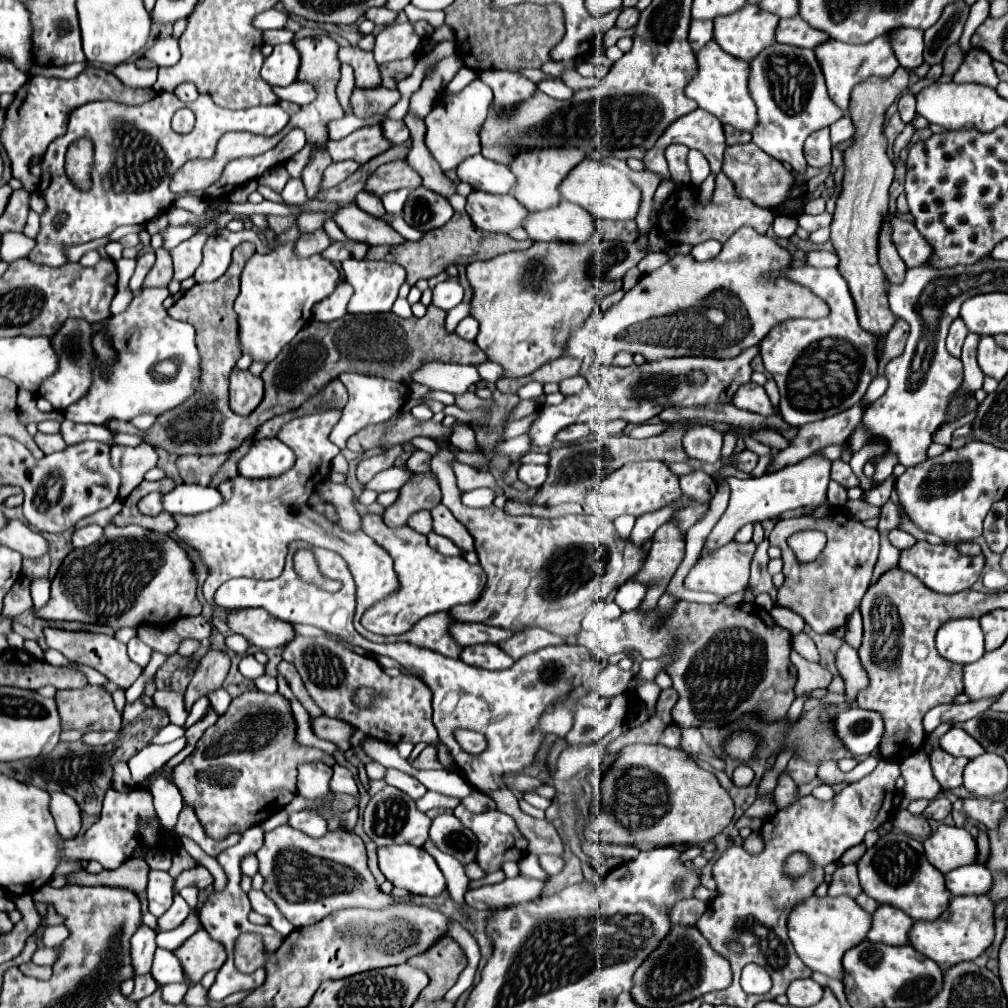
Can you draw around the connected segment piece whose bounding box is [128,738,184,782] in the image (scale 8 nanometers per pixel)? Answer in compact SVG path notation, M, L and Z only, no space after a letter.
M178 738L170 744L162 744L162 746L150 746L144 748L142 752L138 752L130 762L130 772L132 778L136 782L142 782L148 774L152 774L154 770L158 770L160 766L164 766L174 754L178 754L178 748L184 748L184 738Z

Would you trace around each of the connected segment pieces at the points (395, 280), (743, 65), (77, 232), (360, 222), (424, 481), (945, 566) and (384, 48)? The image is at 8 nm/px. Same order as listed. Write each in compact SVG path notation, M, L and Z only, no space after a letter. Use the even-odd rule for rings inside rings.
M344 260L342 262L346 282L352 284L354 296L348 304L348 312L352 314L368 314L368 312L388 312L398 298L398 288L406 280L406 270L400 264L392 262L376 262L376 260Z
M714 40L696 52L696 62L696 76L692 76L684 88L686 98L694 100L698 108L714 114L722 124L752 132L752 126L756 126L756 104L752 104L752 98L748 96L748 62L728 56Z
M158 92L156 98L140 106L128 106L118 102L90 102L72 112L68 132L54 140L42 154L42 180L40 196L46 208L40 216L40 232L34 238L36 246L26 256L30 262L46 266L64 266L68 256L64 248L78 246L96 238L108 236L114 228L124 224L144 224L166 212L174 204L174 192L170 192L172 174L184 166L186 160L208 158L216 150L216 142L230 130L242 130L262 136L274 136L286 126L286 112L280 104L254 106L246 110L226 110L216 106L210 96L198 96L198 100L184 104L172 92ZM178 108L190 108L196 116L194 132L178 134L172 130L172 114ZM78 138L90 138L94 144L94 164L90 170L92 186L80 190L64 170L66 146ZM58 212L68 212L68 220L62 228L54 228Z
M344 206L340 210L334 212L334 222L338 224L338 228L352 240L360 240L366 242L370 246L380 246L380 244L404 244L406 240L392 228L388 228L388 224L382 224L380 218L368 216L366 212L362 212L358 206Z
M416 476L400 488L398 500L386 508L384 522L388 526L404 526L410 514L418 510L432 510L440 504L440 486L436 476Z
M916 542L912 548L902 550L900 560L898 560L900 570L914 574L926 588L940 594L956 594L956 592L972 588L976 580L980 578L984 566L986 566L986 558L982 554L962 556L954 544L946 544L946 542L938 546L932 546L928 542Z
M390 24L382 28L376 34L374 44L374 60L376 64L384 64L390 60L402 60L416 54L416 46L420 44L420 38L414 34L412 24Z

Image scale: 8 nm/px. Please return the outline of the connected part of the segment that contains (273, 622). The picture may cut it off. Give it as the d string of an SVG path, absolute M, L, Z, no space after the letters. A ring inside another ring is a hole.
M238 608L226 616L232 632L242 634L252 646L260 650L288 644L296 636L292 624L270 616L264 608Z

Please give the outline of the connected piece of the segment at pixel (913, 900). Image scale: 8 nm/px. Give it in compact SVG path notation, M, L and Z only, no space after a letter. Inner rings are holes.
M896 828L880 836L878 842L858 860L858 876L862 890L870 898L900 908L912 920L936 920L952 896L944 886L944 874L928 864L922 844Z

